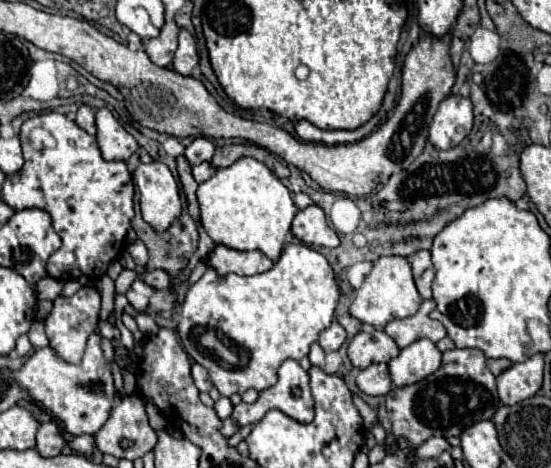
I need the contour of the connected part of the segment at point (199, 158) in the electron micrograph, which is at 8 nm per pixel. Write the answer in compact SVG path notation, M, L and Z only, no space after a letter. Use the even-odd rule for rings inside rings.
M194 138L192 144L184 150L184 156L194 166L200 162L210 162L214 152L216 152L216 146L208 138Z

